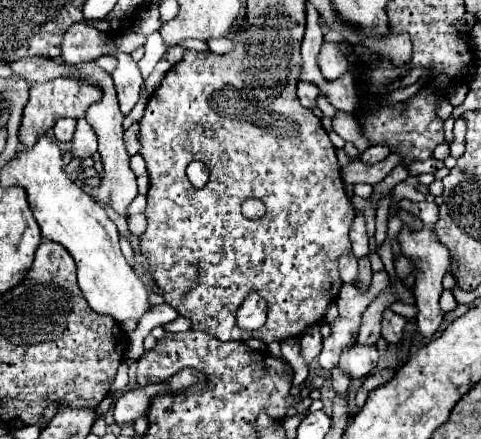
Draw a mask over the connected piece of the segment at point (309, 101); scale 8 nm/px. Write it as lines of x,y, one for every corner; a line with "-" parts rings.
299,81
297,95
299,95
299,101
301,101
303,107
315,109
315,105
317,105
317,97
319,97
319,89
317,89
317,85
313,85
313,83
309,83
309,81

